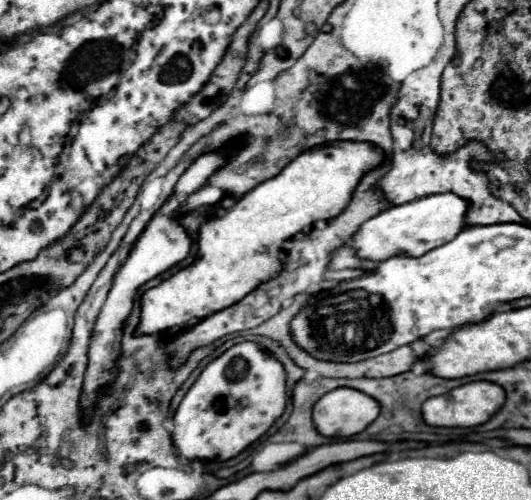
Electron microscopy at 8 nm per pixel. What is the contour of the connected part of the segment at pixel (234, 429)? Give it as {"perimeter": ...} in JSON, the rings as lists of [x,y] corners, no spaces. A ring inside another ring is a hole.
{"perimeter":[[[242,341],[232,345],[228,351],[224,351],[220,357],[212,359],[204,371],[198,375],[194,385],[184,395],[180,407],[174,415],[174,445],[182,459],[194,461],[194,459],[232,459],[238,453],[242,453],[246,447],[250,447],[256,439],[260,439],[274,421],[284,413],[286,407],[286,371],[284,365],[264,351],[260,345],[252,341]]]}

